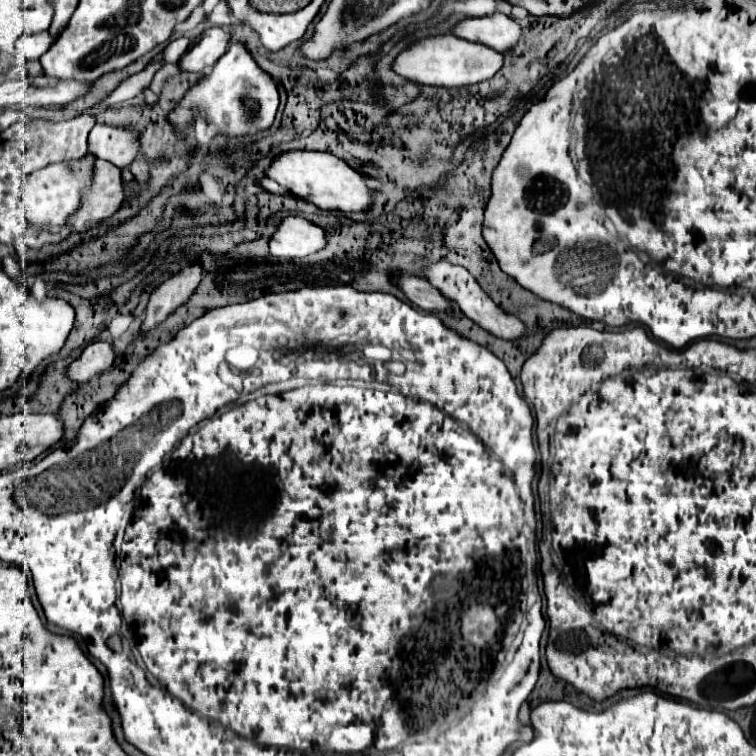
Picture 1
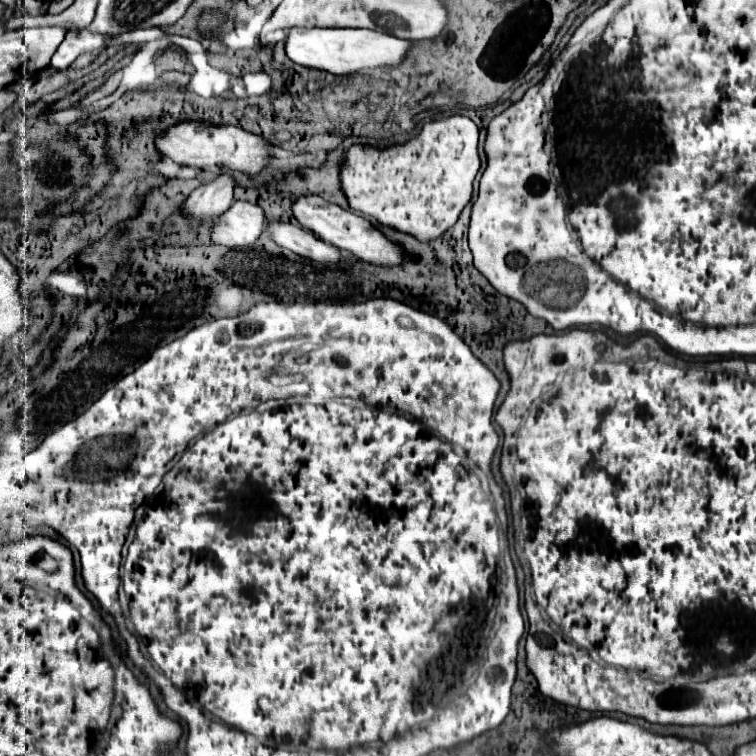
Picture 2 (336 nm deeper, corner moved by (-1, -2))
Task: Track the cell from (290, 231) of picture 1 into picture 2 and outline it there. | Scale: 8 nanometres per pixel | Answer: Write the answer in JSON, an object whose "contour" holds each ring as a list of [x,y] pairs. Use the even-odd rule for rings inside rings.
{"contour":[[[234,202],[210,228],[212,240],[228,248],[254,246],[266,228],[266,214],[250,202]]]}

